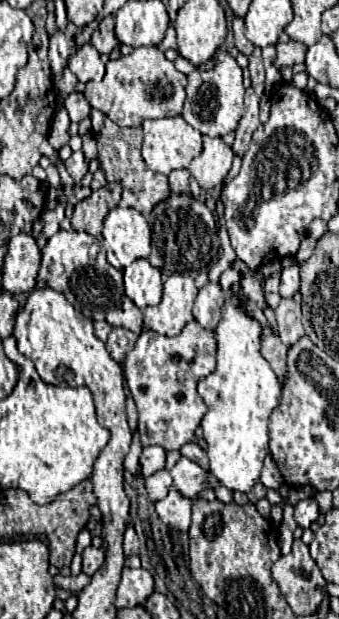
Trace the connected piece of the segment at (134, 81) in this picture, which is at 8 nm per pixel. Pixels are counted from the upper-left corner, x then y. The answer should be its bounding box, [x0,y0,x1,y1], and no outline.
[84,27,186,127]

